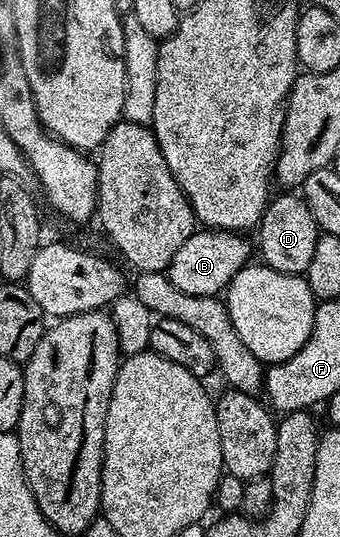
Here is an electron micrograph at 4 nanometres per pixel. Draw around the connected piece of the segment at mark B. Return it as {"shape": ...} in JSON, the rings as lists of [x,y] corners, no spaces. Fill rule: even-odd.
{"shape":[[[210,228],[196,229],[194,234],[181,244],[177,256],[167,266],[167,278],[181,292],[189,292],[193,296],[218,295],[226,291],[228,284],[248,265],[253,246],[246,242],[242,233],[233,230],[212,230]]]}

